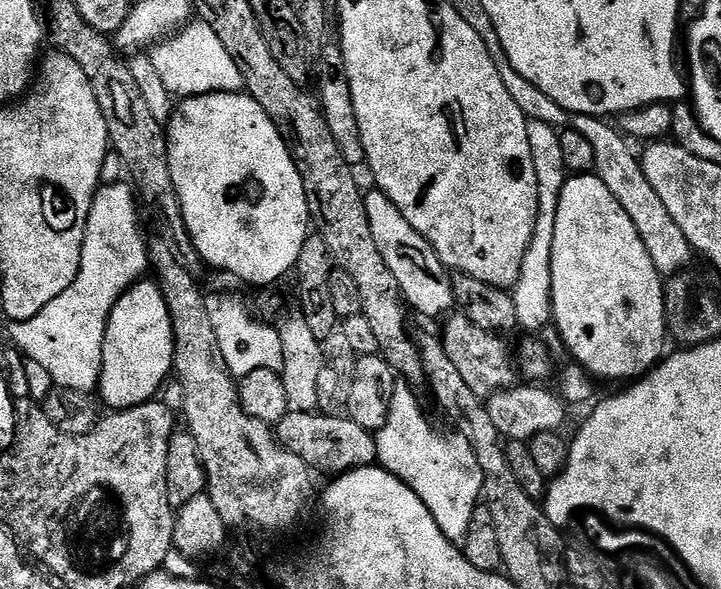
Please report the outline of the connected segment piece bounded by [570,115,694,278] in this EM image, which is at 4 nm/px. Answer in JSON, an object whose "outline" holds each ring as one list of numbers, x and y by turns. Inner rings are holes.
{"outline":[[573,115,570,120,570,126,590,142,590,147,594,149,595,175,599,176,602,182,606,182,606,190,610,190,610,194,618,198,622,210,630,214,630,222,634,222,634,227,638,229,638,238,642,238,646,251,660,271,661,277,679,276,694,259,690,242,686,242,686,234,678,230,666,206,662,206,662,198,658,198,654,186,646,182,646,174,642,170,637,153,632,153,633,145,625,139,619,127,612,125,611,128,608,124,611,123,607,119,594,116]]}

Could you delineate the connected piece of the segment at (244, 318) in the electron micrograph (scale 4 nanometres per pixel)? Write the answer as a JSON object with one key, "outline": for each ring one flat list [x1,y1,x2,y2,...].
{"outline":[[212,296,206,299,206,310,210,310,210,322,214,322,214,334,218,334,218,342,222,346,222,358,226,358,226,366,233,377,239,378,251,374,253,370,274,370,281,373,284,370,282,358,282,338,279,327,257,318,240,300,232,296]]}

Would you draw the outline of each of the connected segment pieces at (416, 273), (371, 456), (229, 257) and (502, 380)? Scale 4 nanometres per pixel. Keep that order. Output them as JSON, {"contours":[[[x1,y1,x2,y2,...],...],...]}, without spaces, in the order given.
{"contours":[[[379,190,369,191,364,198,366,218,370,218,370,234,374,234,374,242,378,246,378,254,382,254,382,262,390,266,390,274,398,278,398,286,402,290,409,309,421,312,424,316,440,316,451,313,454,308,452,297,452,277,445,268,438,254,430,246,406,218,402,218,402,210,386,198]],[[289,410,280,423,275,425,274,431,280,445,287,452,298,454,298,458,302,458,302,462,306,462,317,473,343,474,354,468,371,468,377,463,375,435,347,416,325,416,319,411]],[[216,92,206,93,203,96,189,96,181,99,175,105,174,111,167,121,166,131,168,134,168,161,170,162,170,174,176,187,176,197,180,200,180,209,184,215,184,225,192,245,196,247,197,257,205,260,212,268,220,272,229,272,248,284,264,284,260,286,272,286,284,275,291,273,298,262,298,254,302,254,302,246,308,241,310,235,310,217,308,215,308,199,306,190,302,186,302,178,298,174,298,166,288,149,288,143,282,138,282,134,270,122,266,110,258,106,252,97,240,92]],[[463,314,449,315,444,322,442,339,446,354,453,366,458,369,459,376,465,380,466,386,474,390,474,394,482,398,489,398,499,392,505,392,506,389,517,383,518,364,514,359,513,349,511,352,507,342,504,341,507,339,476,326,470,318]]]}

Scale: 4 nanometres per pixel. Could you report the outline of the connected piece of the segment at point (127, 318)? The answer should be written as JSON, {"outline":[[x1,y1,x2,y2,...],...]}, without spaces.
{"outline":[[144,278,127,288,118,298,114,310,106,326,106,338,102,350,102,370,100,371,99,395,104,395,103,403,109,404,109,409,119,410,133,408,139,404,147,404,157,395,156,391,164,384,164,379,170,376,174,365,172,355,176,353,176,340,172,336,172,319,166,306,166,298,162,298,159,284]]}

